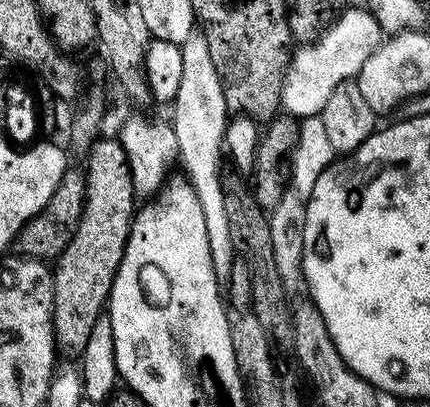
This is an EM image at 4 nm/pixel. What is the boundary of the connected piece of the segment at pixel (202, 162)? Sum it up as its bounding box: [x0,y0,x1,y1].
[172,29,236,287]

